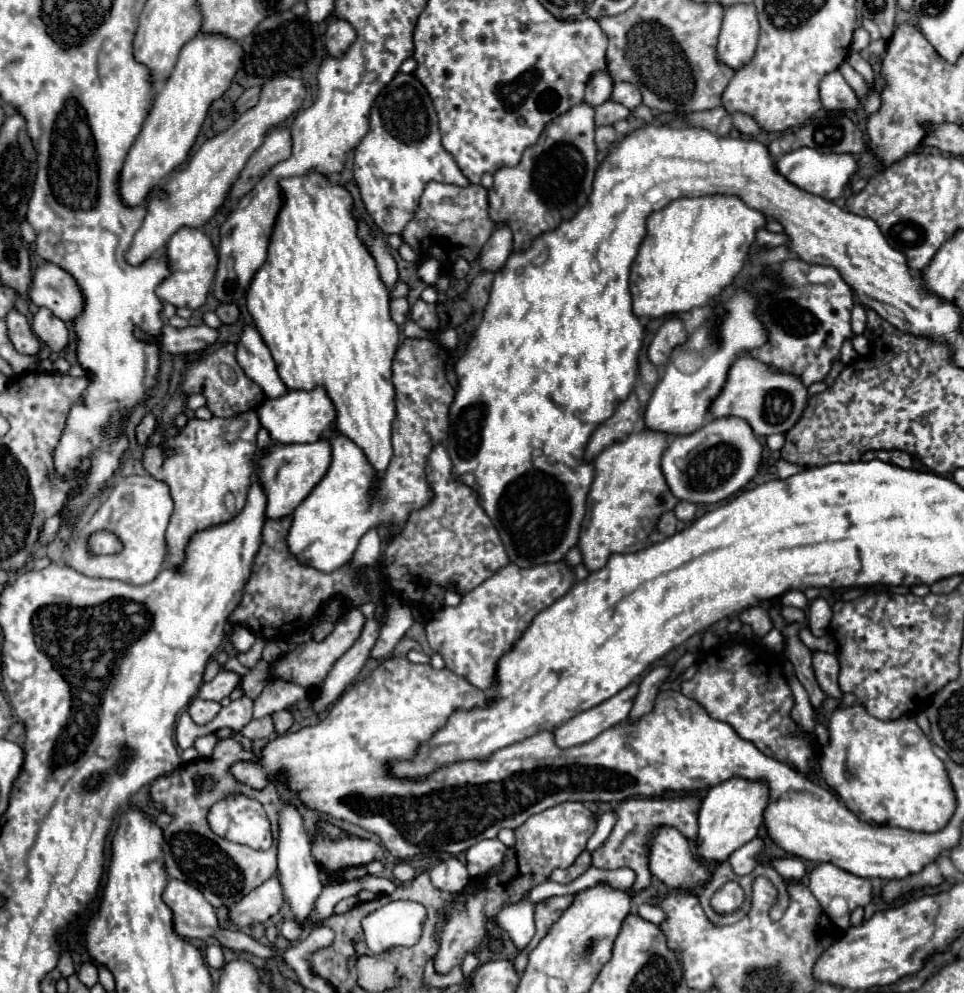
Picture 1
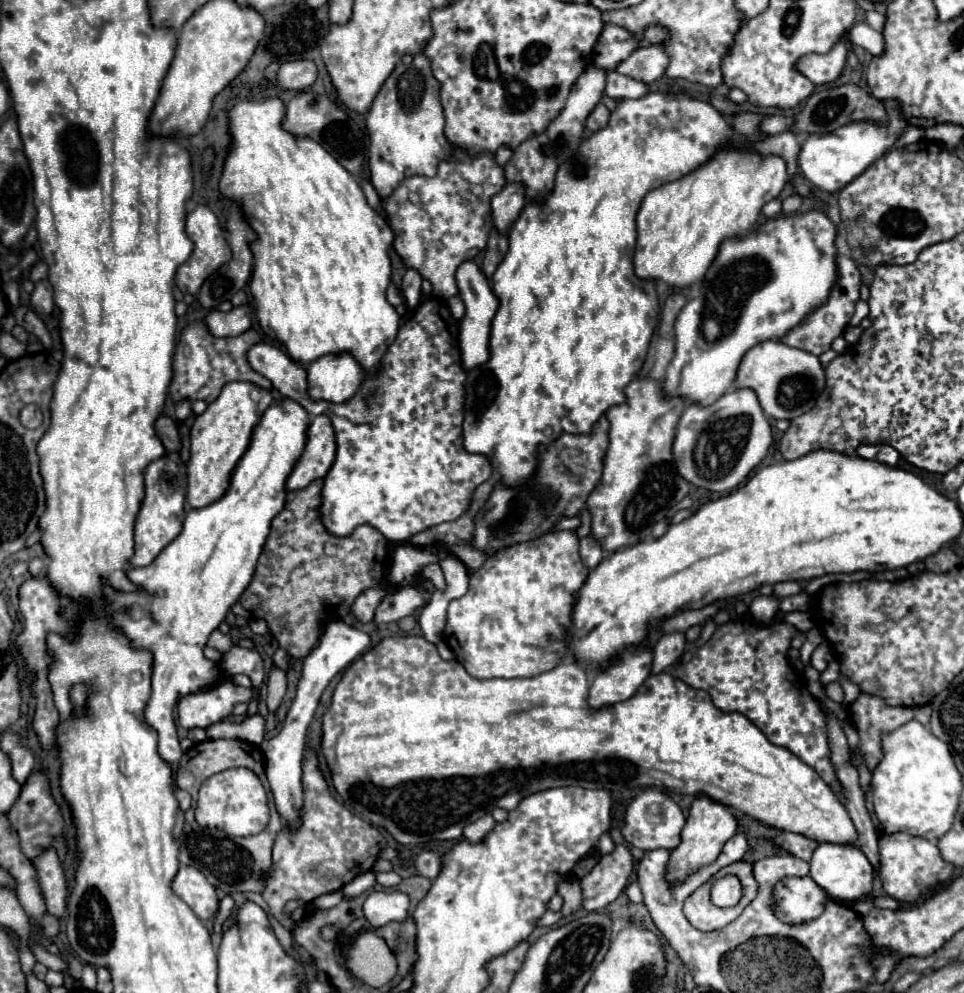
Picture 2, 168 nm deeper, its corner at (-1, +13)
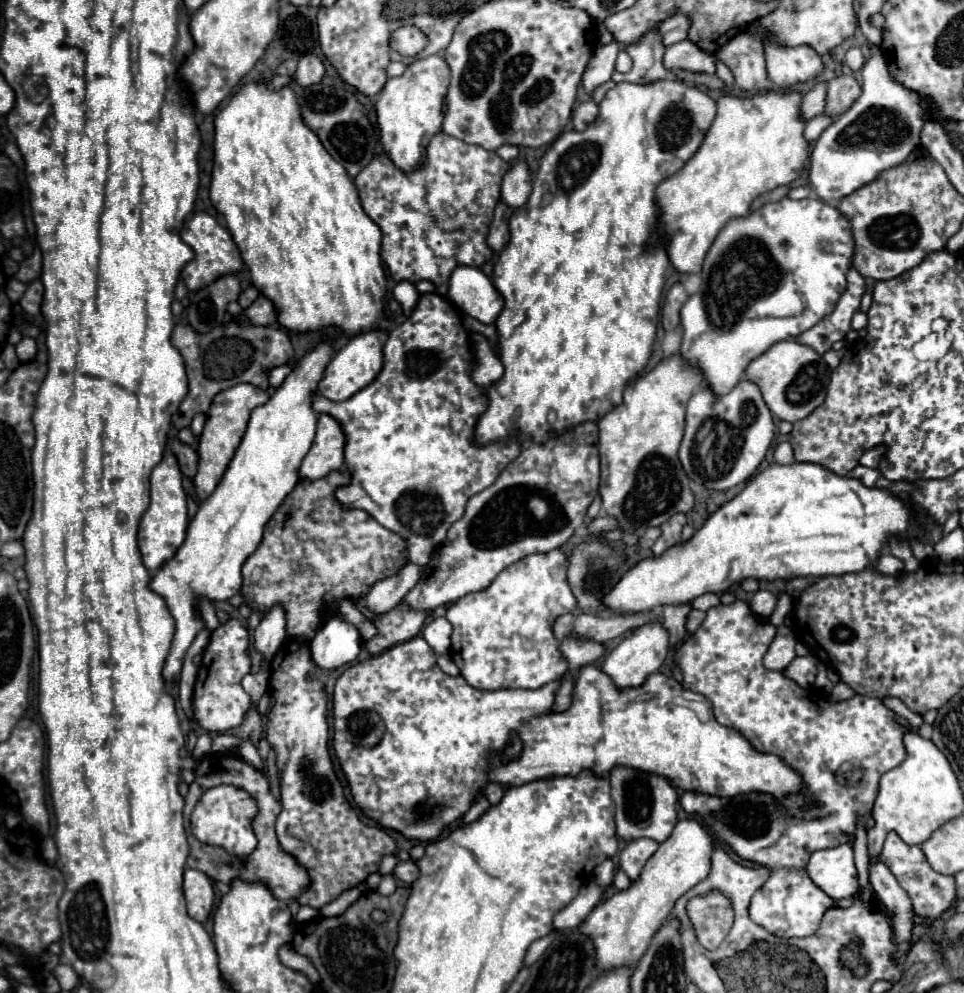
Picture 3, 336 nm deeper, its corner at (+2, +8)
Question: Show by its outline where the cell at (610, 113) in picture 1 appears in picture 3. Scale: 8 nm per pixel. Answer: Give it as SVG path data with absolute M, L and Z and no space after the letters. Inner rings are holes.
M656 28L648 30L638 42L626 46L626 52L634 60L634 66L628 74L614 72L612 80L618 82L634 82L634 84L652 84L664 80L668 76L666 68L662 66L664 44L660 42L660 34Z

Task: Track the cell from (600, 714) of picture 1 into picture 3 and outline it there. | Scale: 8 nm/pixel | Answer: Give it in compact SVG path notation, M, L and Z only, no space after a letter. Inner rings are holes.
M656 620L656 622L650 622L650 624L644 624L640 628L636 628L630 636L626 636L608 656L606 660L602 662L600 670L604 674L610 676L610 680L614 682L614 686L618 690L626 690L626 688L632 688L632 686L640 686L644 684L644 680L658 672L660 664L664 662L666 654L668 654L668 632L664 630L662 622Z

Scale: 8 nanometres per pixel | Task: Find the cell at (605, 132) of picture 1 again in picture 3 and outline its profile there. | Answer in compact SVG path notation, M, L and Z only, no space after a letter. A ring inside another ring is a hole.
M592 100L582 102L582 104L576 108L574 118L572 118L574 128L576 128L576 130L586 130L586 128L596 120L596 116L598 116L598 106L596 106Z

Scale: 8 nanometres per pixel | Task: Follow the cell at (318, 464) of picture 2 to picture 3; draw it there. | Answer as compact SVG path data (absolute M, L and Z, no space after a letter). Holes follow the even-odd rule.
M318 416L318 430L310 452L300 466L302 480L320 480L344 464L344 434L340 424L328 416Z

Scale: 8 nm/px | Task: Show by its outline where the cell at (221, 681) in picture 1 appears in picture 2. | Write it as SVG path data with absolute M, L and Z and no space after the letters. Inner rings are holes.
M233 645L231 651L223 655L221 669L223 669L225 675L245 673L251 679L251 683L253 683L251 685L253 697L259 699L261 683L263 683L263 677L265 677L265 669L263 669L263 659L261 659L257 649L245 649L245 647Z

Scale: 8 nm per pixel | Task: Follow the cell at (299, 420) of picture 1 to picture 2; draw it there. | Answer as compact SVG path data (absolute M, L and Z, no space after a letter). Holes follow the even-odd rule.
M351 353L323 355L307 365L311 399L325 399L331 403L349 401L365 379L365 369Z

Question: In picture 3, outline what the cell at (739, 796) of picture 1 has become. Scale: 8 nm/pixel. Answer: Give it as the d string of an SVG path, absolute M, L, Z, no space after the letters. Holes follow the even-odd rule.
M694 818L680 820L674 826L672 836L660 844L656 854L646 862L640 878L622 892L616 892L602 904L598 904L580 930L596 942L596 964L600 972L616 966L636 966L648 950L654 934L666 922L676 900L692 886L702 882L712 870L714 836Z

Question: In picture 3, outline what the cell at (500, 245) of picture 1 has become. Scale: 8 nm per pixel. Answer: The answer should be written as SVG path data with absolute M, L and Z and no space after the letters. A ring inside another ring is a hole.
M516 162L502 180L500 188L500 202L510 208L520 208L528 200L532 192L532 174L526 162Z

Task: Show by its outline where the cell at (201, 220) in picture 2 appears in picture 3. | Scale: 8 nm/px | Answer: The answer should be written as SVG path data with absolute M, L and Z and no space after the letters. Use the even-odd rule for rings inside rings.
M196 212L188 222L184 222L180 236L194 250L194 258L182 270L182 282L186 284L188 290L198 290L206 284L212 284L218 276L228 272L238 272L242 268L242 258L230 232L222 228L210 214Z

